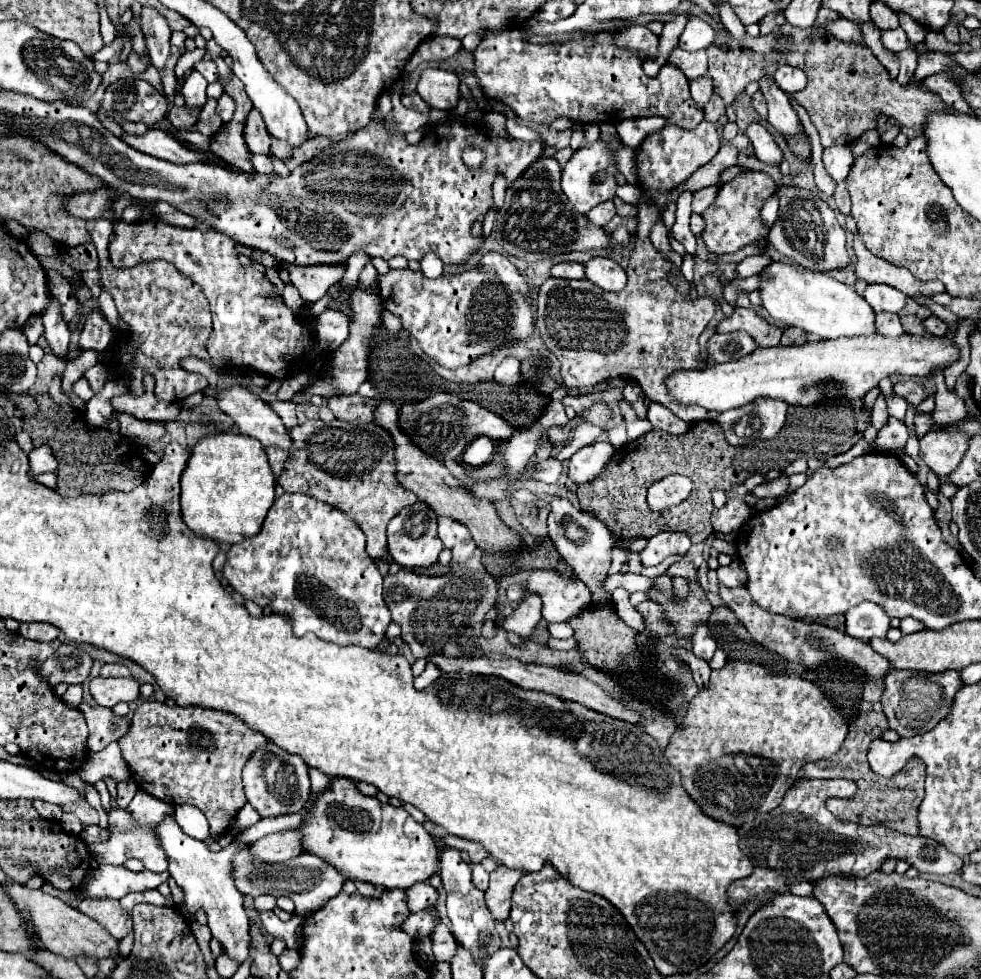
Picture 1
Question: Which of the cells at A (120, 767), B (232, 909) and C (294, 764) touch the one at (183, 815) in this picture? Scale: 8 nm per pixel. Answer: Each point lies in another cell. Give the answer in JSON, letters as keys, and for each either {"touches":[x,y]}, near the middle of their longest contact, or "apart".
{"A":"apart","B":{"touches":[182,829]},"C":"apart"}

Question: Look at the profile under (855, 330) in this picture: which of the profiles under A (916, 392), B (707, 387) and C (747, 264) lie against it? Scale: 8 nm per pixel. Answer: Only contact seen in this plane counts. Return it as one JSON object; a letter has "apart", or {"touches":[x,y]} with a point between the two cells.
{"A":"apart","B":{"touches":[852,336]},"C":{"touches":[765,266]}}

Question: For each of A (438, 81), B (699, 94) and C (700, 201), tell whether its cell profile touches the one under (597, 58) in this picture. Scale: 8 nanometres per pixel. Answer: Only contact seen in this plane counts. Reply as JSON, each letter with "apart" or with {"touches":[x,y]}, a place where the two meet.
{"A":"apart","B":{"touches":[692,97]},"C":"apart"}

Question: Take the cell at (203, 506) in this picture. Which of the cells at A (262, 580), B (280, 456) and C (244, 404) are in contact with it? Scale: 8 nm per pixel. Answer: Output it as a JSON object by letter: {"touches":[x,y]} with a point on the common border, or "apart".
{"A":{"touches":[260,527]},"B":{"touches":[268,463]},"C":{"touches":[251,437]}}

